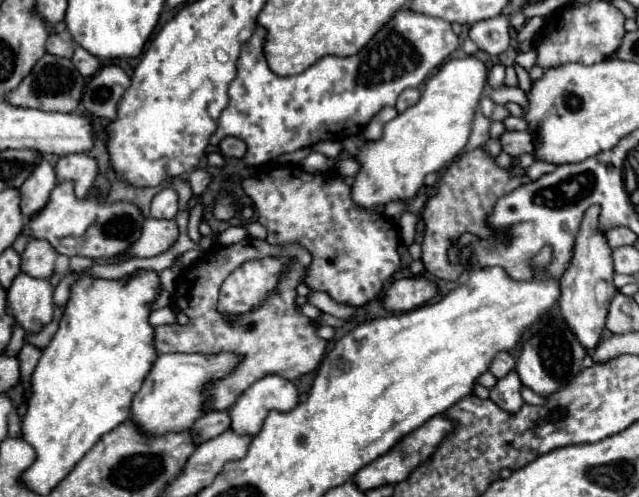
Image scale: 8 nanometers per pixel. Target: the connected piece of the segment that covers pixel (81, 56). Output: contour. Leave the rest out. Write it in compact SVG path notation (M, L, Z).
M75 45L75 53L73 53L71 61L75 63L77 71L79 71L83 77L95 75L95 73L99 71L99 67L101 67L101 61L99 61L95 55L91 55L89 51L85 51L83 47L79 47L79 45Z

